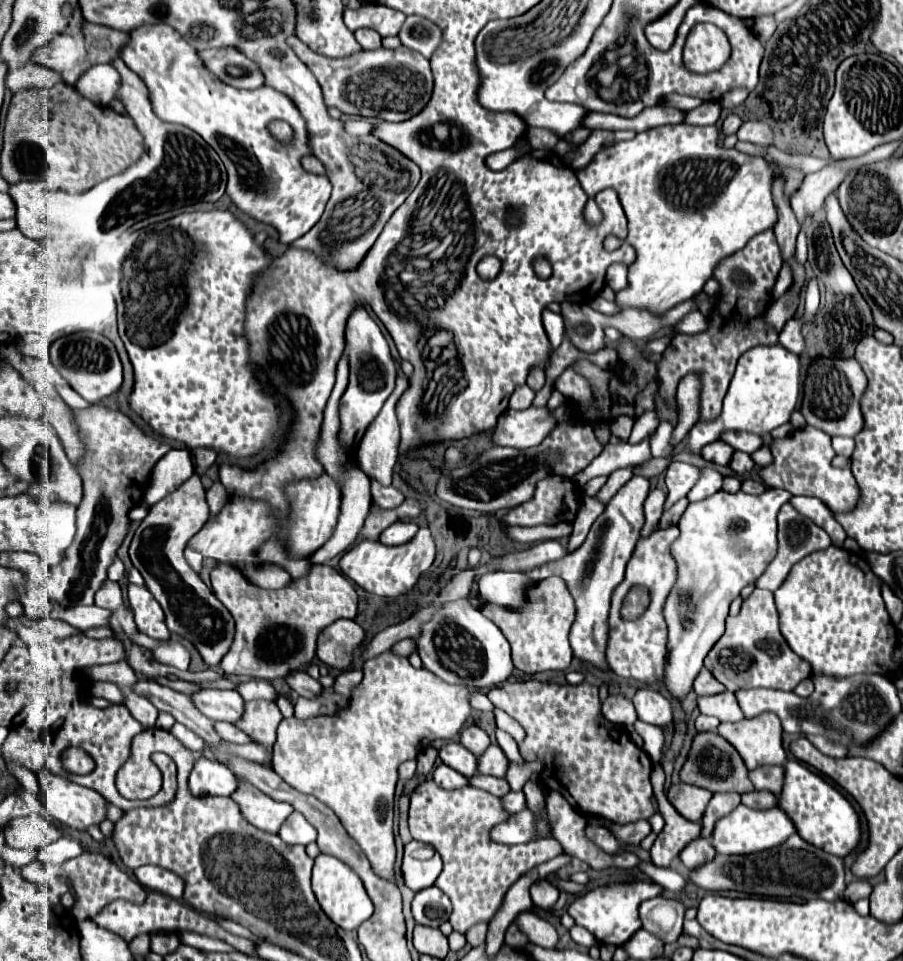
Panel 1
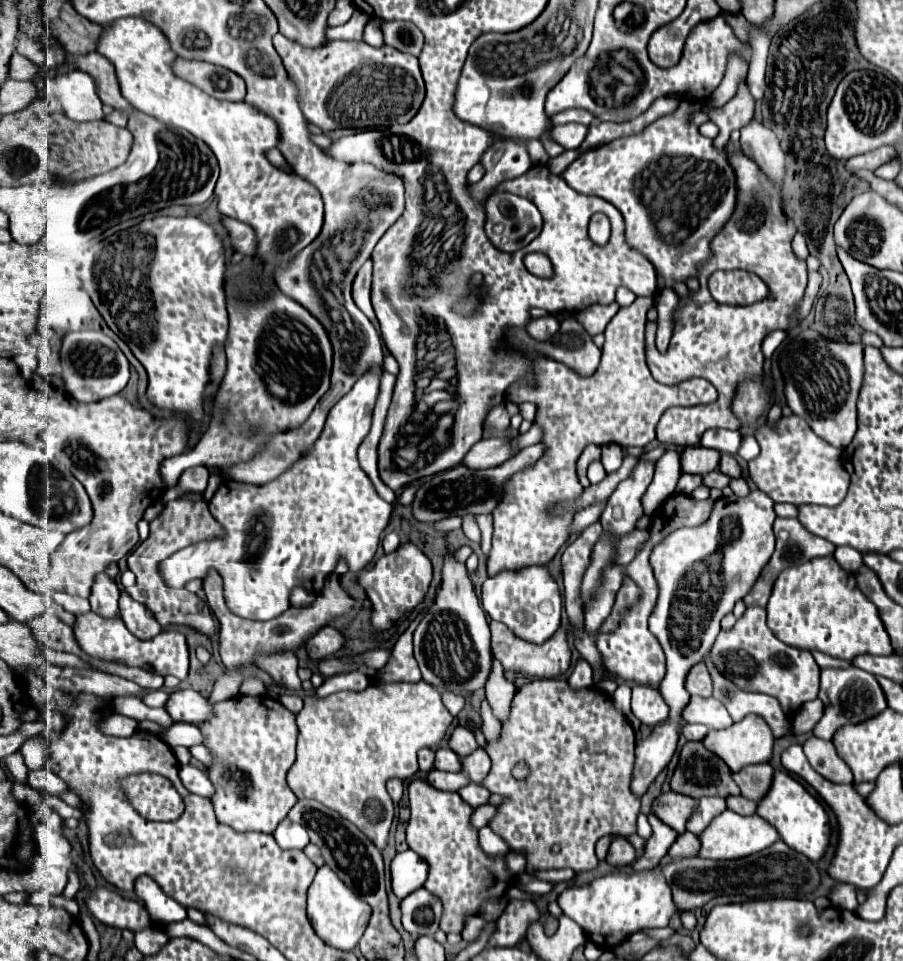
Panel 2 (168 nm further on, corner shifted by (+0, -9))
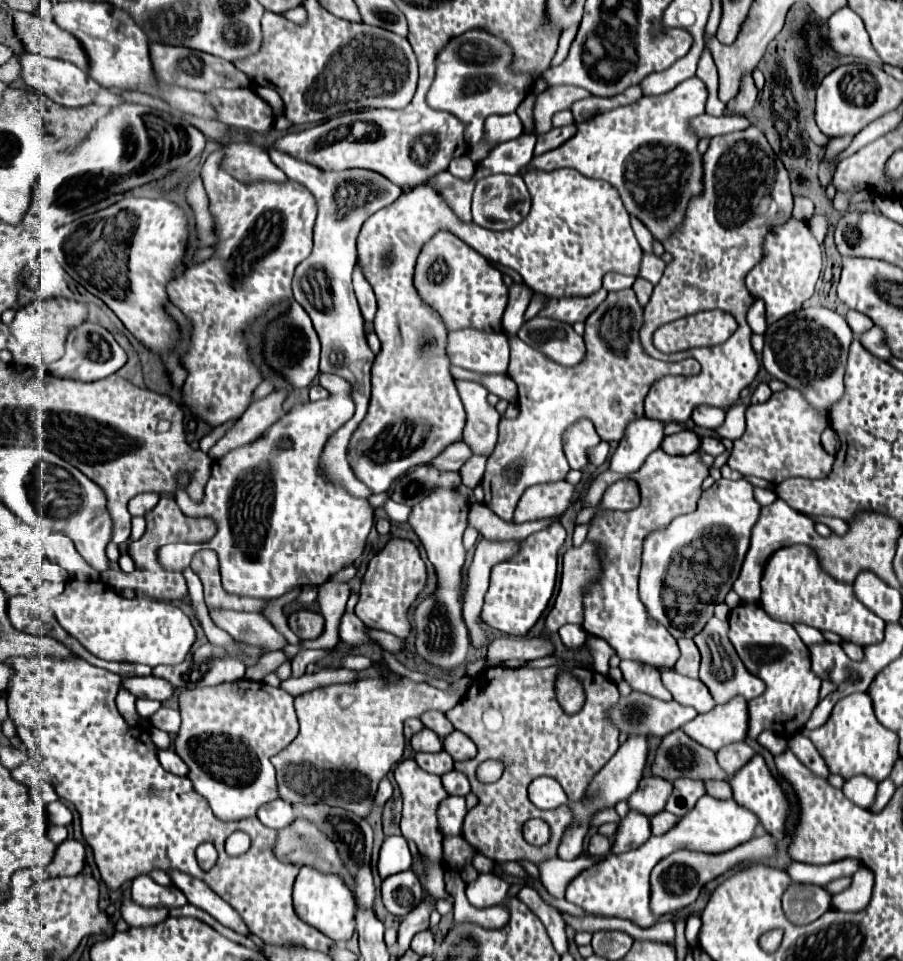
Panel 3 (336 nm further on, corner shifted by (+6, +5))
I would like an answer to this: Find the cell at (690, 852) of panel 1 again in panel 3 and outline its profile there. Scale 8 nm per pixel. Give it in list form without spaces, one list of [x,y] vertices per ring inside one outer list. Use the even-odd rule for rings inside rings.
[[[663,811],[663,813],[651,815],[649,823],[651,823],[651,833],[661,835],[661,833],[667,833],[669,827],[673,827],[677,823],[677,817],[673,813],[669,813],[669,811]]]

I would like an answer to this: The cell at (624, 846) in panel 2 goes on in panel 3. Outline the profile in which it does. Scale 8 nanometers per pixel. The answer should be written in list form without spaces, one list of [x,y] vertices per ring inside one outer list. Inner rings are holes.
[[[595,833],[591,839],[589,839],[589,847],[587,847],[589,855],[595,855],[595,857],[603,857],[611,851],[611,839]]]

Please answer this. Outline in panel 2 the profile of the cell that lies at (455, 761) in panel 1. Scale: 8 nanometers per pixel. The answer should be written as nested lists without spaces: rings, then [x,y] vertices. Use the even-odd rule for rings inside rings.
[[[449,747],[445,749],[437,749],[437,755],[435,755],[435,767],[439,771],[451,771],[451,773],[457,773],[461,771],[461,757],[451,751]]]

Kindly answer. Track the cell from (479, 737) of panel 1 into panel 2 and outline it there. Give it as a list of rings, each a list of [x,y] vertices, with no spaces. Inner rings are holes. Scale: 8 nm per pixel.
[[[459,725],[459,727],[453,731],[453,735],[449,737],[449,747],[451,747],[459,757],[467,757],[467,755],[471,755],[475,749],[479,749],[479,743],[477,743],[477,739],[475,739],[475,735],[473,735],[471,729]]]

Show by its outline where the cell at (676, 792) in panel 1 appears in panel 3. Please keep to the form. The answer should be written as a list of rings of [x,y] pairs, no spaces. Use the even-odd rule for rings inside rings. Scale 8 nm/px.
[[[643,777],[637,791],[627,799],[629,809],[639,811],[643,815],[659,813],[665,809],[665,801],[669,793],[673,791],[673,785],[661,777]]]

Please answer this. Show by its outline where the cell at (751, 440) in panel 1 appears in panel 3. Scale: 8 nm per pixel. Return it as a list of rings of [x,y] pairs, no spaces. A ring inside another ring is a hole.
[[[701,405],[697,409],[693,409],[691,419],[695,421],[695,425],[699,427],[707,427],[707,429],[715,429],[721,425],[721,421],[725,419],[725,411],[717,409],[717,407],[709,407],[709,405]]]

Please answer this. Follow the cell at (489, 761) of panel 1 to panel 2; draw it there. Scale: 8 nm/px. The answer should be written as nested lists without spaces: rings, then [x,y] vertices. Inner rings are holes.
[[[485,749],[473,751],[469,757],[463,757],[463,771],[473,783],[481,783],[491,771],[491,759]]]

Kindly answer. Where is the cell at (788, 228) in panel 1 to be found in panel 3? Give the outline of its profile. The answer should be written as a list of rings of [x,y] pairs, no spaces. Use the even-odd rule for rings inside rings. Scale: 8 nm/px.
[[[751,73],[741,77],[741,87],[739,93],[727,103],[727,113],[737,113],[737,115],[751,115],[753,105],[757,99],[757,87],[753,83]]]

